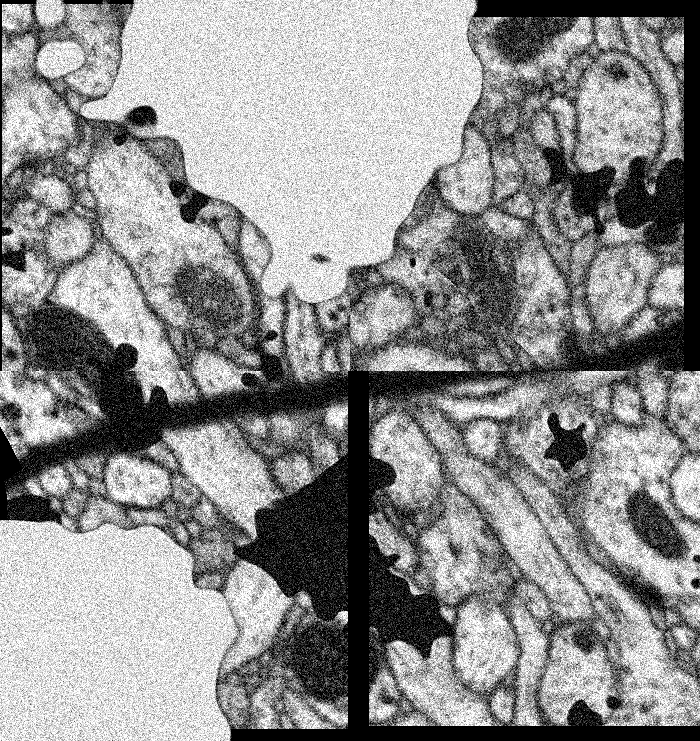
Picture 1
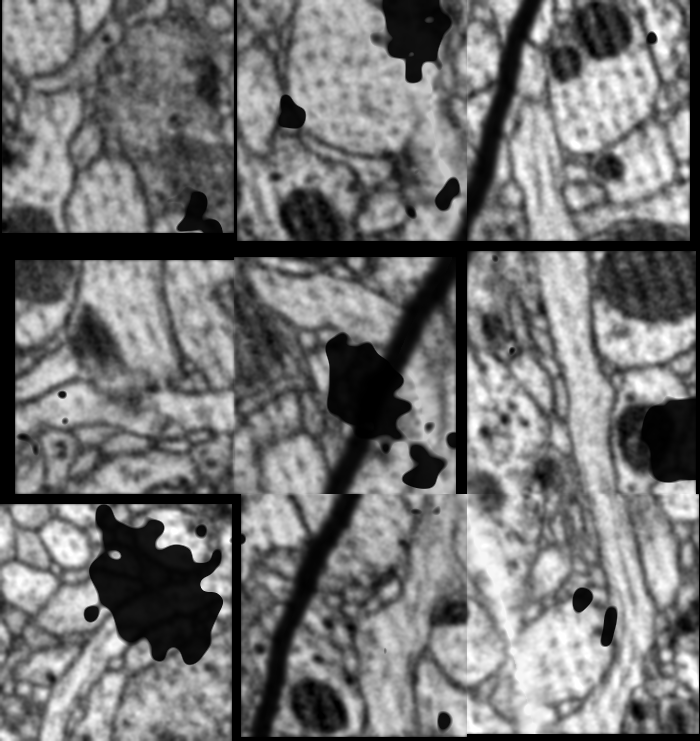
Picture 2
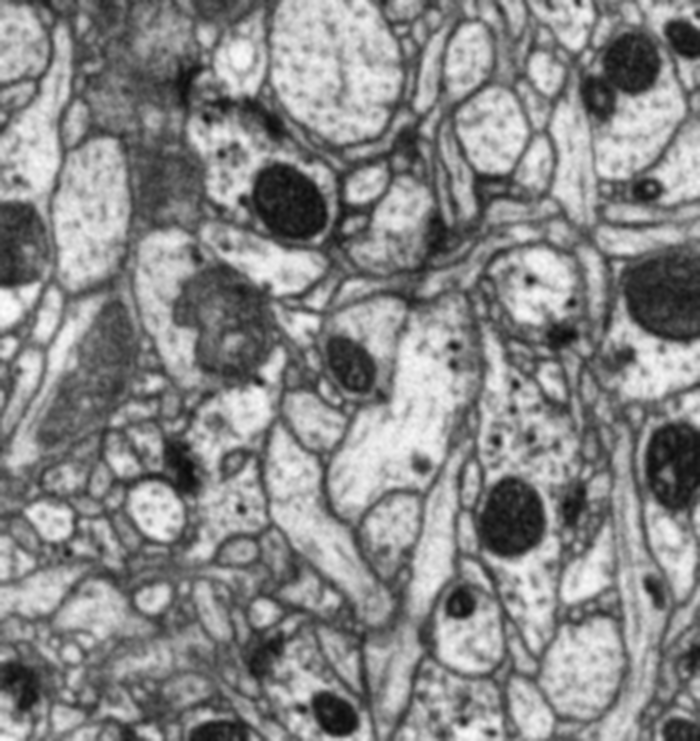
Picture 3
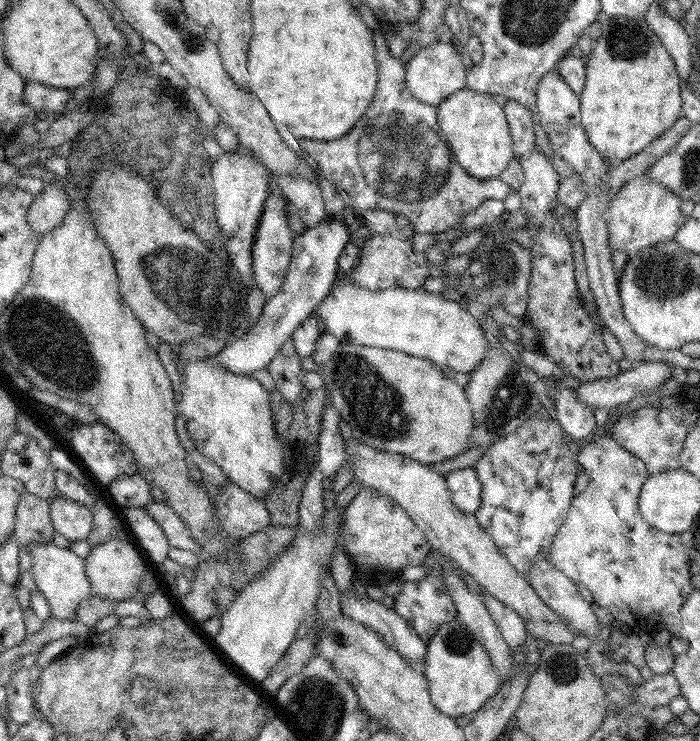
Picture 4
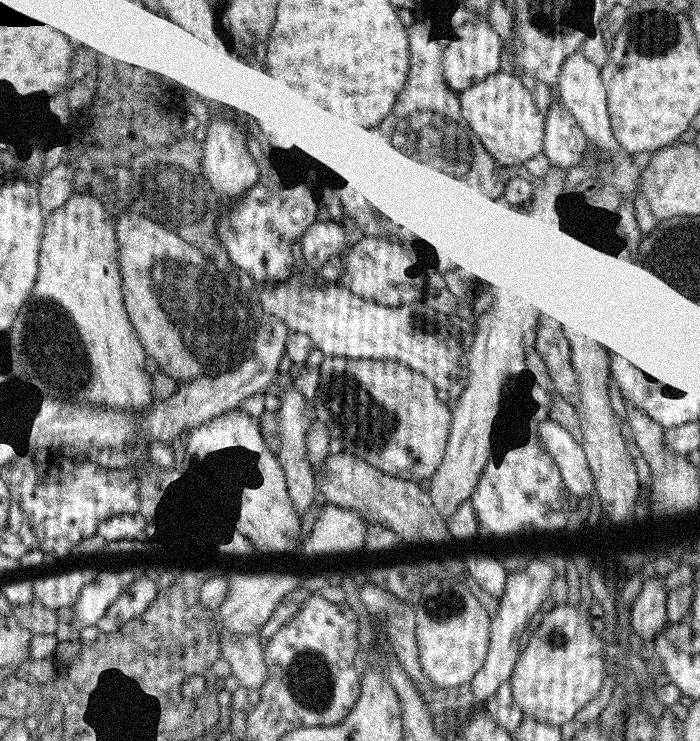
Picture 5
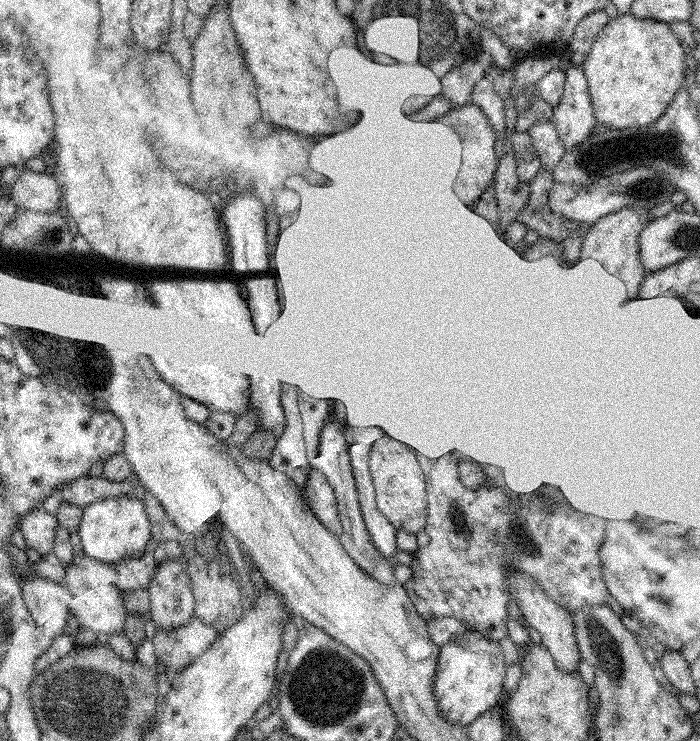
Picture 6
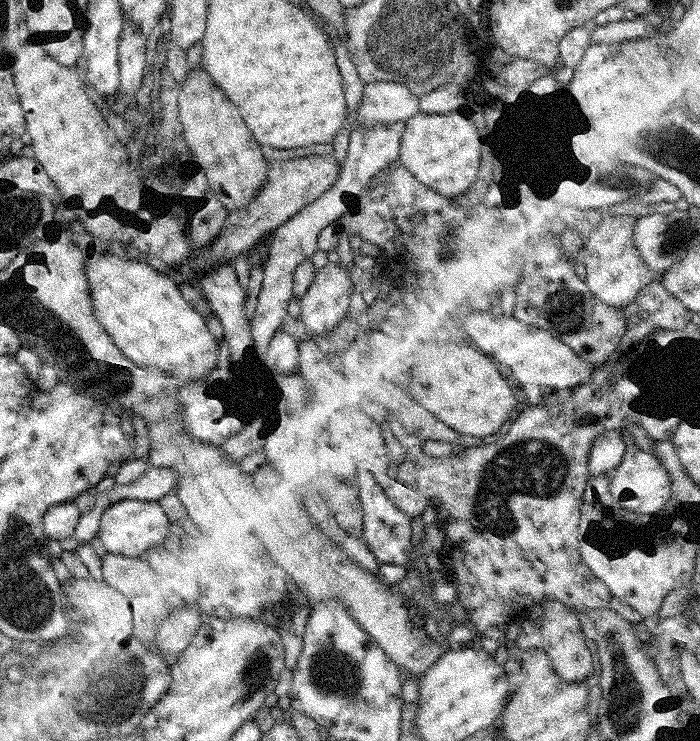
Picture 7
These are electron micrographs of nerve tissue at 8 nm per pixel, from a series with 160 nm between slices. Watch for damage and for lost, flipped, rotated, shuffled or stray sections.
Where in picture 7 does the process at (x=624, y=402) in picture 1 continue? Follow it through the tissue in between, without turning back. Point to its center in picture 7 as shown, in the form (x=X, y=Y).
(x=606, y=452)

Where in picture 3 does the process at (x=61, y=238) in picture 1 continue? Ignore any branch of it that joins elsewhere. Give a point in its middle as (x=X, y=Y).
(x=76, y=121)

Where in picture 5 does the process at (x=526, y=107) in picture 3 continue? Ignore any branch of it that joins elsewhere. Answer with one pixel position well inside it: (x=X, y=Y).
(x=564, y=143)

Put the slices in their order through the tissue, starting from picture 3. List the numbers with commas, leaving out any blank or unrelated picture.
3, 2, 5, 4, 1, 6, 7

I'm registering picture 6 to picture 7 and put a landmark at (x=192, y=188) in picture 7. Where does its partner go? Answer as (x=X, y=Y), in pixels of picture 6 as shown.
(x=224, y=179)

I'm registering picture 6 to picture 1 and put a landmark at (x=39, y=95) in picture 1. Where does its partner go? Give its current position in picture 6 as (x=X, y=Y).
(x=16, y=74)

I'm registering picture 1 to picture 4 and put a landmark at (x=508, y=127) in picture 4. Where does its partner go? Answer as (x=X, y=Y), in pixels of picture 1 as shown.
(x=495, y=158)

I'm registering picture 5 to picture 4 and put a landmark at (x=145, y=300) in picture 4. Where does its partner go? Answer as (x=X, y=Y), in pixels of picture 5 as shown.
(x=143, y=304)

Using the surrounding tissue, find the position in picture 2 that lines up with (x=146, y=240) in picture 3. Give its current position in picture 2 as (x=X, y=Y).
(x=177, y=269)

